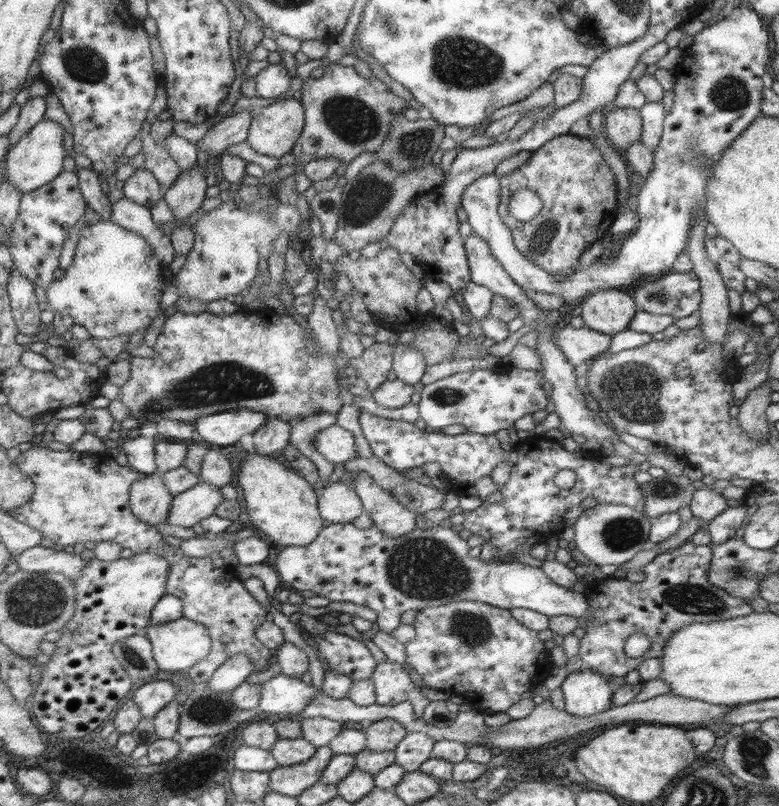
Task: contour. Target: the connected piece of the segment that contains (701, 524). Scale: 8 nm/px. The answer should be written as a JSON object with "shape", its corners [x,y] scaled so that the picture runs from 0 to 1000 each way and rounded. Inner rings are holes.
{"shape":[[[893,600],[887,620],[883,625],[888,640],[895,643],[895,655],[905,655],[910,645],[915,645],[920,638],[926,638],[933,625],[932,618],[926,615],[917,604],[906,604]]]}

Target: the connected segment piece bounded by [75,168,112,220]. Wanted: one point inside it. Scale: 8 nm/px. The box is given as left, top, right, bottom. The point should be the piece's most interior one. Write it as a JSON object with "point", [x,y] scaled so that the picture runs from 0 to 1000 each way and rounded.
{"point":[113,226]}

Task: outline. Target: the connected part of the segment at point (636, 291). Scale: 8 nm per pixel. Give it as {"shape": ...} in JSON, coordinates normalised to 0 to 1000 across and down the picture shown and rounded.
{"shape":[[[863,336],[849,344],[833,344],[820,346],[819,350],[805,359],[818,381],[818,386],[825,385],[838,390],[858,390],[866,396],[884,392],[896,385],[900,373],[899,354],[895,342],[890,337],[869,339]]]}

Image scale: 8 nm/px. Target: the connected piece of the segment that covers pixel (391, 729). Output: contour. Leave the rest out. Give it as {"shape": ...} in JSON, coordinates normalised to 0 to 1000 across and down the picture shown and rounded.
{"shape":[[[502,891],[484,893],[467,901],[470,912],[469,929],[485,932],[506,932],[512,921],[524,911],[520,903]]]}

